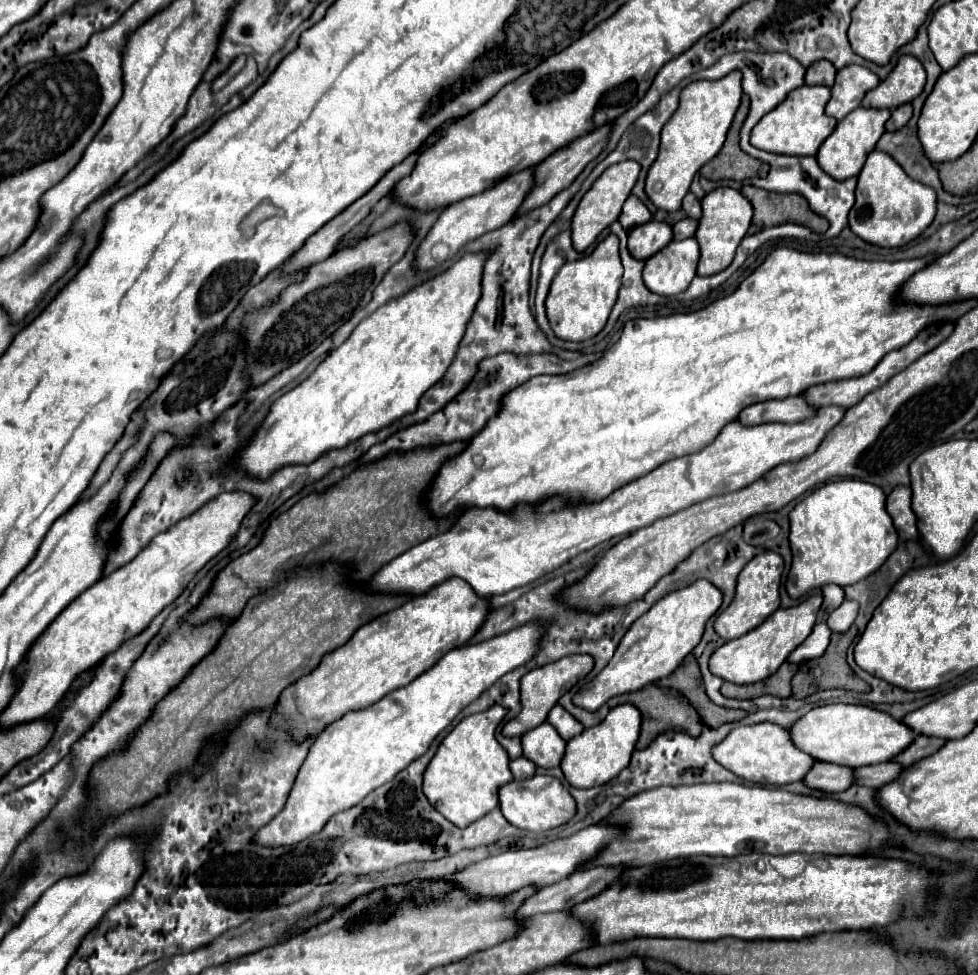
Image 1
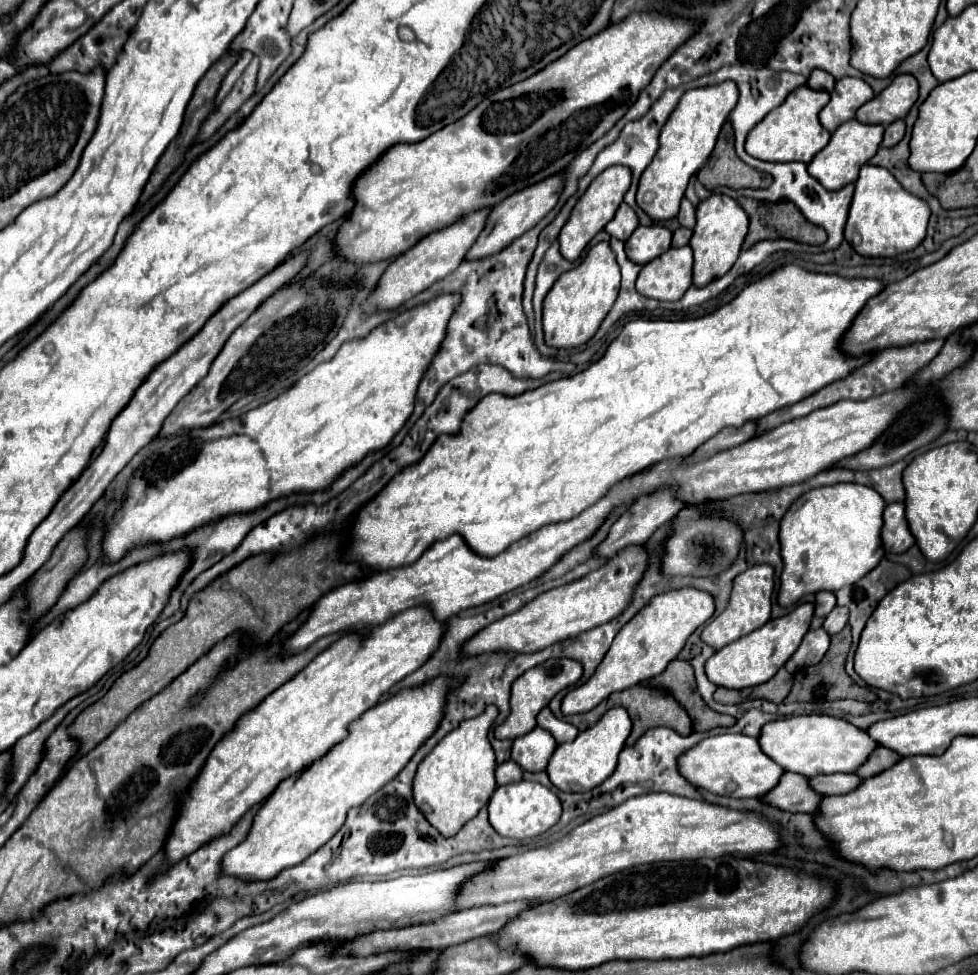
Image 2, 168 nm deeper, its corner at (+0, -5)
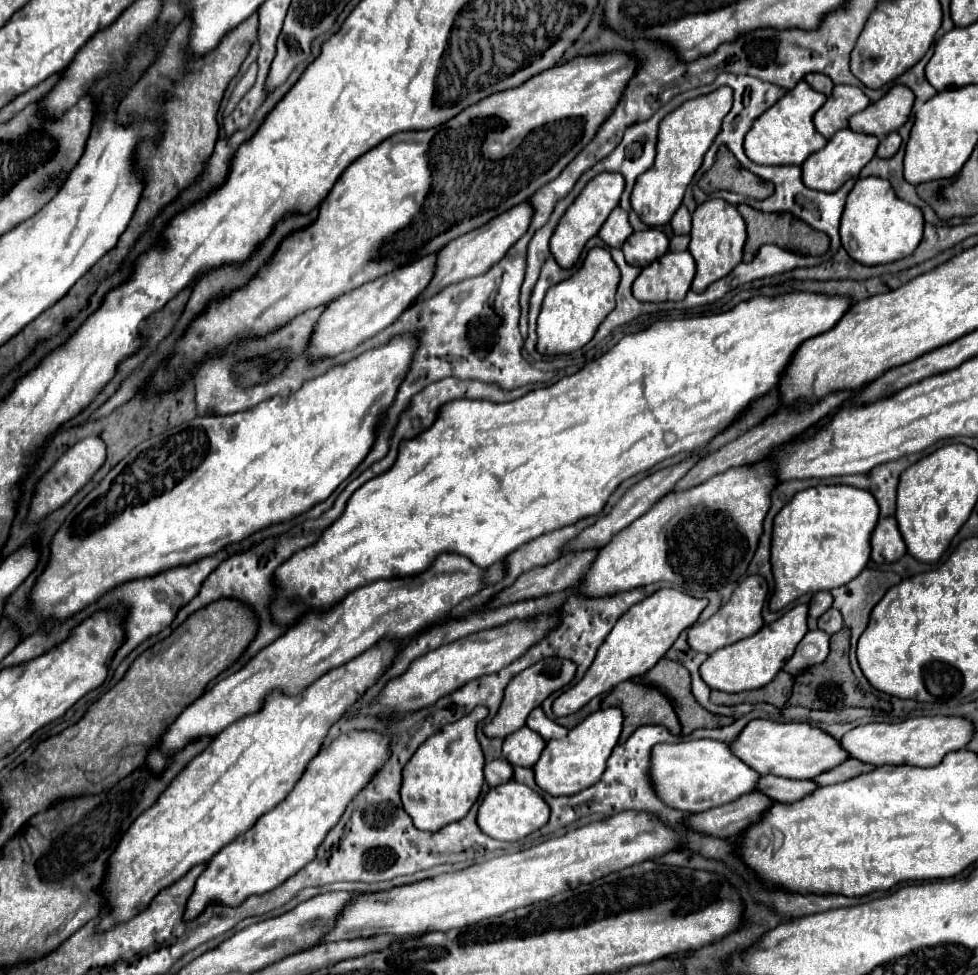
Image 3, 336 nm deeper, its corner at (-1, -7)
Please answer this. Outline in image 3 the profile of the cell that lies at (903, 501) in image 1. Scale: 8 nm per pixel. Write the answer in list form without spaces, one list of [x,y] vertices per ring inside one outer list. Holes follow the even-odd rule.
[[[880,517],[871,535],[871,559],[875,563],[895,563],[907,553],[895,517]]]

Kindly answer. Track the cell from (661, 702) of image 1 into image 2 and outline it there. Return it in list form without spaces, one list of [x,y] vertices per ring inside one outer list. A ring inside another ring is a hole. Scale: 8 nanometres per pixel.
[[[634,685],[608,697],[608,707],[624,707],[632,719],[630,737],[638,739],[650,727],[672,727],[680,735],[692,733],[688,713],[666,691]]]

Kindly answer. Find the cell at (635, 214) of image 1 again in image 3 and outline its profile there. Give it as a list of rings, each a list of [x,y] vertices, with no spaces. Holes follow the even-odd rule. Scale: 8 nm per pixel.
[[[615,207],[615,211],[607,217],[605,225],[599,231],[599,237],[609,245],[609,247],[623,247],[625,239],[633,233],[633,227],[629,225],[627,213],[621,207]]]

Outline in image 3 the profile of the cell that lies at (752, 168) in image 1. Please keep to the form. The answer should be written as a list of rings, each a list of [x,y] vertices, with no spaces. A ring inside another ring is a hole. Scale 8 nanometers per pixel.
[[[723,145],[719,149],[719,157],[715,159],[715,165],[699,179],[697,185],[705,193],[727,189],[751,199],[767,199],[769,195],[773,195],[773,183],[763,181],[751,171],[739,167],[735,157]]]

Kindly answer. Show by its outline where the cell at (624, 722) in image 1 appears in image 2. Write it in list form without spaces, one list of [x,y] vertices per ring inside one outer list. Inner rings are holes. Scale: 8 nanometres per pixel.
[[[620,707],[608,709],[598,723],[578,733],[574,741],[556,745],[552,753],[554,757],[550,757],[550,763],[546,767],[548,779],[556,789],[568,791],[568,793],[582,793],[598,787],[602,781],[606,781],[606,777],[610,777],[610,773],[614,773],[618,763],[618,753],[622,751],[624,741],[630,735],[630,729],[632,729],[632,721],[626,709],[620,709]]]

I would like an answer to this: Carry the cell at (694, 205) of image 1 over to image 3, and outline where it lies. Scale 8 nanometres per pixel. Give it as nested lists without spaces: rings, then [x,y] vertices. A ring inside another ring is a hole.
[[[681,205],[681,207],[677,209],[677,213],[673,215],[671,227],[673,227],[673,231],[675,231],[677,235],[691,231],[691,213],[689,213],[689,209],[687,209],[685,205]]]

